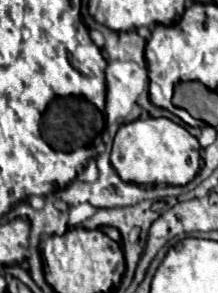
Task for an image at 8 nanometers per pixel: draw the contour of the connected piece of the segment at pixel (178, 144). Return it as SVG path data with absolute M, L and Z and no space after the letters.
M138 118L120 126L114 138L110 161L124 182L184 186L200 168L200 144L184 126L168 118Z

